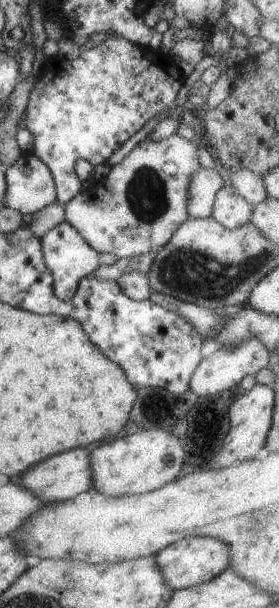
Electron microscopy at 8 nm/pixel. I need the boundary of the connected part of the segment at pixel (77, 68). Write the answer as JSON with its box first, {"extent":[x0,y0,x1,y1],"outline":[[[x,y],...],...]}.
{"extent":[24,33,189,205],"outline":[[[114,33],[106,35],[104,42],[82,51],[72,62],[59,54],[45,57],[24,109],[24,126],[34,138],[31,152],[50,171],[55,184],[56,202],[61,205],[68,202],[80,188],[81,182],[75,173],[78,159],[92,166],[105,163],[114,150],[142,128],[144,122],[158,114],[178,120],[189,118],[184,106],[174,108],[172,104],[184,80],[173,57],[159,50],[133,45]]]}

